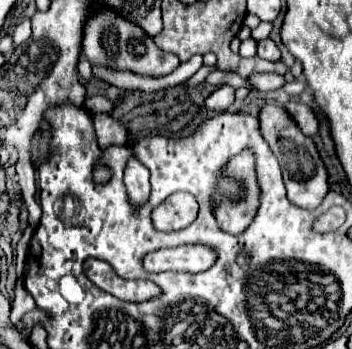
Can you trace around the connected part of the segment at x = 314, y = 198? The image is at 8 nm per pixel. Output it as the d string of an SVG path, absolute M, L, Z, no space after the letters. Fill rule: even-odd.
M266 104L260 110L258 120L260 120L262 136L266 138L270 150L274 152L274 156L278 158L278 162L282 166L284 184L286 184L286 190L288 190L288 200L294 206L300 206L300 208L306 208L306 210L318 208L318 204L324 200L324 196L328 192L328 176L326 176L326 168L324 168L322 160L318 158L314 142L300 132L296 122L286 114L286 110L282 106Z

